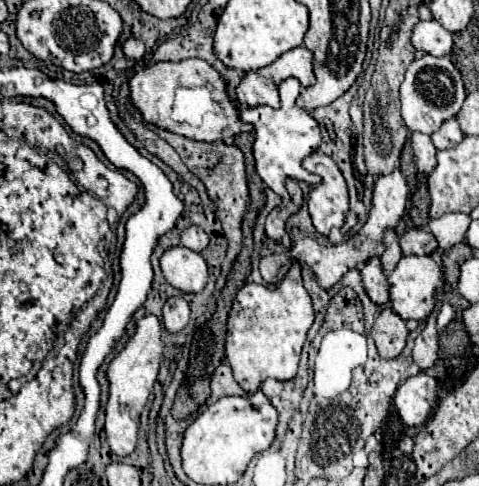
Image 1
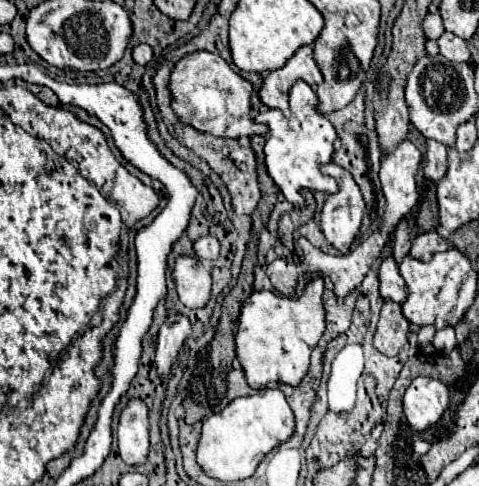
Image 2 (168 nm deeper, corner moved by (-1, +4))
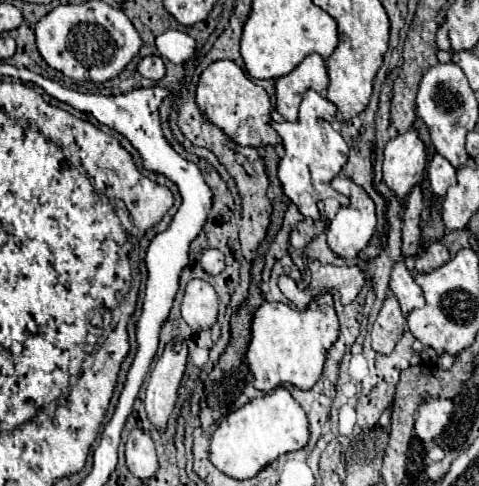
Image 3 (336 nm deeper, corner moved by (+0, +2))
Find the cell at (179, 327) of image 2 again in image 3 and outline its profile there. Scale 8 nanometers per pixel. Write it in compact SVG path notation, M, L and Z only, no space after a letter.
M170 343L166 345L164 353L150 371L144 403L148 421L158 431L166 429L168 417L176 407L178 387L186 369L186 359L188 359L188 347L180 343Z

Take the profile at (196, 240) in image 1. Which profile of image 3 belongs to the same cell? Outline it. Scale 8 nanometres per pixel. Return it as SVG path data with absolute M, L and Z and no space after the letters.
M206 249L206 251L202 253L200 263L202 263L202 267L204 267L204 271L206 271L208 275L220 275L220 273L224 271L224 267L226 267L224 255L222 255L218 249Z

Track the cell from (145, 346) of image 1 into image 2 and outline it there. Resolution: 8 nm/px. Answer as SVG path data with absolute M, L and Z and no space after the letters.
M129 399L119 415L117 427L119 455L127 465L141 465L149 453L147 405L141 399Z

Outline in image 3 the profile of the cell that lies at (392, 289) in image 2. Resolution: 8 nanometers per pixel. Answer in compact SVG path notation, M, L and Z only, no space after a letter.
M404 261L394 265L392 277L390 277L390 289L398 297L398 303L400 303L404 315L408 315L412 309L418 309L418 307L424 305L422 289L414 283L414 277L406 269Z

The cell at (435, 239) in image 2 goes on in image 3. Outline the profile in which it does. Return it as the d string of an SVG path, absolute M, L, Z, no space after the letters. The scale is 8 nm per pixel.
M436 241L422 255L416 257L416 271L418 273L430 273L430 271L446 265L450 259L452 257L450 257L448 249L440 241Z

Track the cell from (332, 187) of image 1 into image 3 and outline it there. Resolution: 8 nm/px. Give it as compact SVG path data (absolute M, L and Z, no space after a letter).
M344 175L336 177L336 179L332 181L332 187L334 187L338 193L346 195L346 197L350 199L350 205L348 205L348 207L340 207L338 215L330 221L328 231L326 231L326 235L328 235L328 247L330 247L334 253L338 253L340 257L344 257L344 259L354 259L360 251L364 251L364 249L368 247L368 241L370 241L370 237L374 235L374 229L376 229L376 207L374 207L374 201L368 197L368 193L366 193L362 187L354 185L354 183L352 183L348 177L344 177Z

